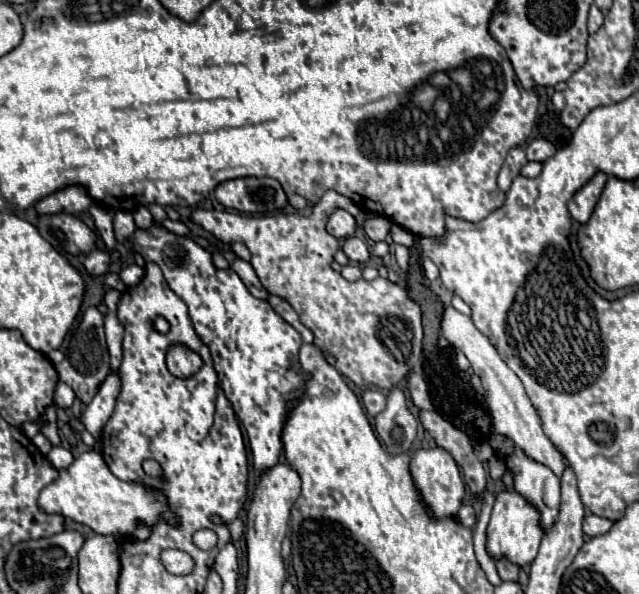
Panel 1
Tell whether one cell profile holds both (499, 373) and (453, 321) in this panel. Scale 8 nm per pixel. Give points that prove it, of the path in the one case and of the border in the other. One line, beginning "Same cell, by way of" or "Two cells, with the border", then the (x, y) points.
Same cell, by way of (500, 370)

